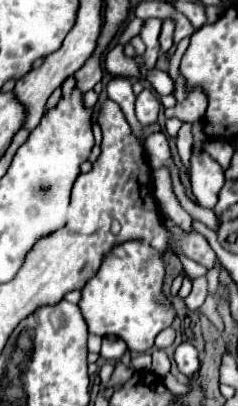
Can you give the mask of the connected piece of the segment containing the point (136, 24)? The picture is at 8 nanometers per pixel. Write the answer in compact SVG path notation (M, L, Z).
M133 18L133 20L127 24L127 28L123 30L123 34L119 36L119 44L129 44L129 42L131 42L135 36L139 36L141 28L143 28L143 20Z

